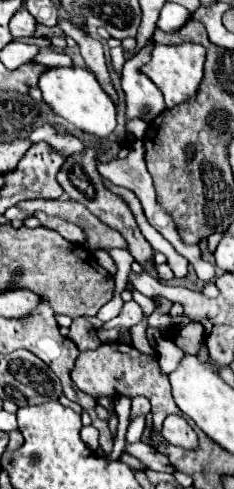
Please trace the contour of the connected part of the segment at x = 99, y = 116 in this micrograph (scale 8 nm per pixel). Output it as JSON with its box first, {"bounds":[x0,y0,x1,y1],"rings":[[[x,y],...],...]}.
{"bounds":[38,68,116,138],"rings":[[[48,68],[44,76],[40,76],[38,88],[42,90],[44,102],[52,108],[52,112],[70,122],[74,128],[94,138],[108,138],[114,132],[116,106],[88,68]]]}

